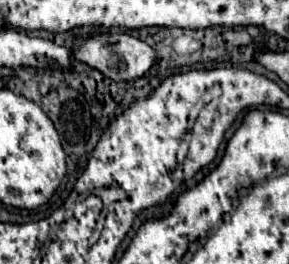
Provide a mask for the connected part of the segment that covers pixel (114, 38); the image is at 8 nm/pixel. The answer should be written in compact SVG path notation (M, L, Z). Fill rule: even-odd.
M98 34L88 40L76 40L74 56L112 80L138 80L156 64L156 52L146 42L128 34Z

